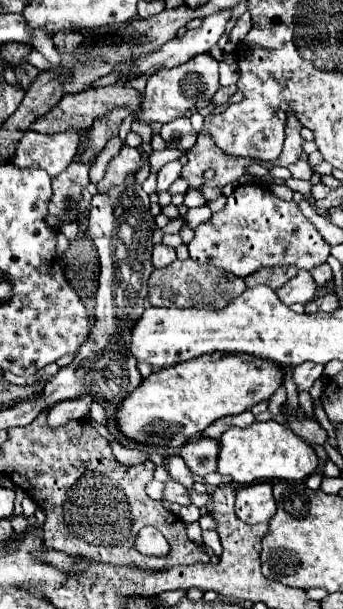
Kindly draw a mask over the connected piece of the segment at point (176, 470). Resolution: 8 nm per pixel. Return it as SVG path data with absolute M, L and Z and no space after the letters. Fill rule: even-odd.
M169 457L167 461L165 461L165 465L167 465L167 471L169 471L169 475L171 475L171 479L175 479L177 483L181 483L185 489L193 489L193 483L195 483L195 479L193 479L193 475L191 475L191 471L187 469L187 465L183 463L183 459L181 457Z

